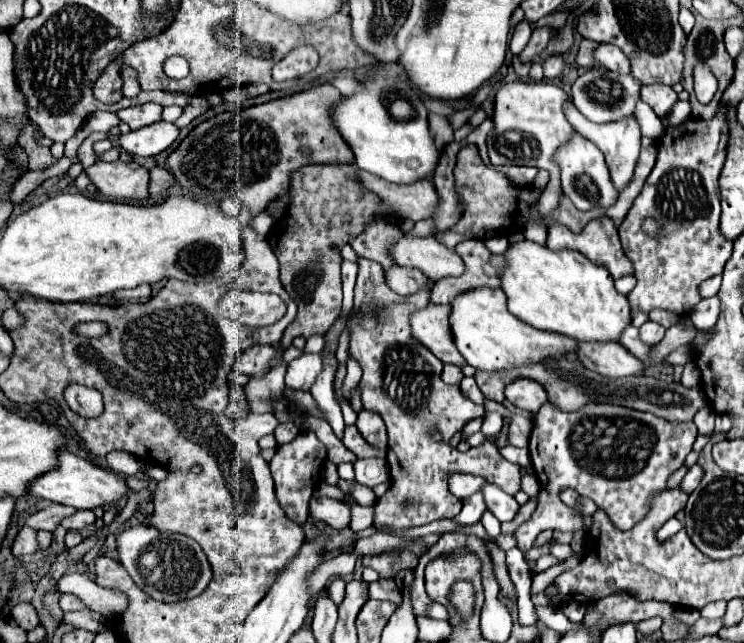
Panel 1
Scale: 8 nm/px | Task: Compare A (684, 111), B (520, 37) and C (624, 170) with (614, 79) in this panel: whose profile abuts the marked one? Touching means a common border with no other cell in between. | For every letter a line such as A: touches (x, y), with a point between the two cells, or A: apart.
A: apart
B: apart
C: touches (594, 121)

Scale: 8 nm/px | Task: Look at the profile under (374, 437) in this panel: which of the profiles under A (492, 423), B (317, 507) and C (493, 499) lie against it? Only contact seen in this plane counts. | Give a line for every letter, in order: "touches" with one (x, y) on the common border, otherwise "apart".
A: apart
B: apart
C: apart

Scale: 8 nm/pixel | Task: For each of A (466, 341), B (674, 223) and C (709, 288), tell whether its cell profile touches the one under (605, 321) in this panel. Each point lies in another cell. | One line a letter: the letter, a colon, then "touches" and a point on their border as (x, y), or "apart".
A: touches (529, 323)
B: touches (629, 306)
C: apart

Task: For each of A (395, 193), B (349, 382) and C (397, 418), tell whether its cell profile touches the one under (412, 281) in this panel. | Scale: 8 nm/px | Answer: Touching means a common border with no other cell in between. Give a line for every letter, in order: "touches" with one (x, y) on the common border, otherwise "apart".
A: apart
B: apart
C: touches (391, 288)

